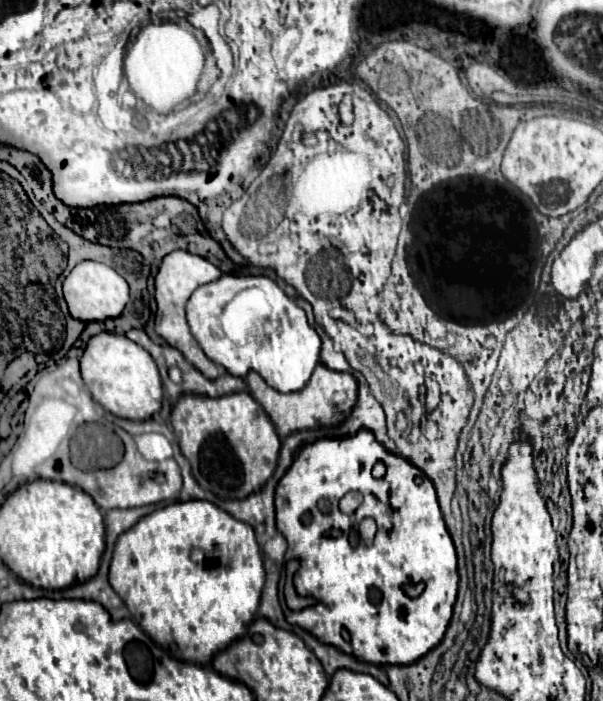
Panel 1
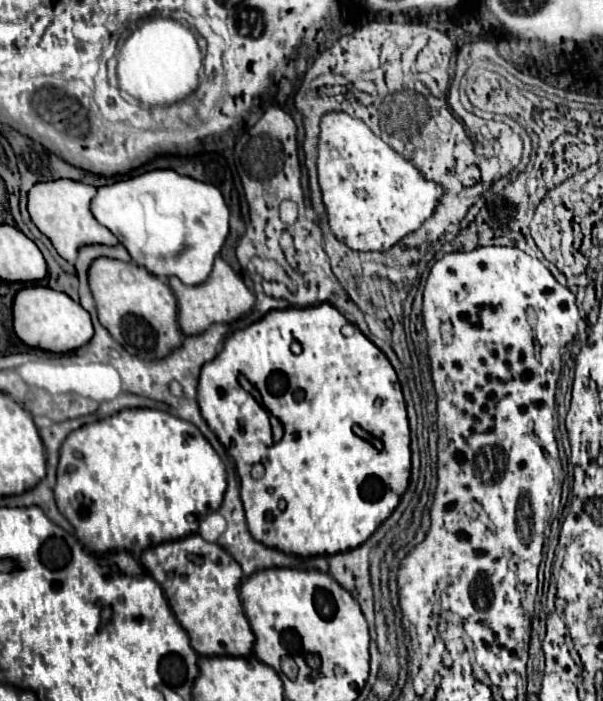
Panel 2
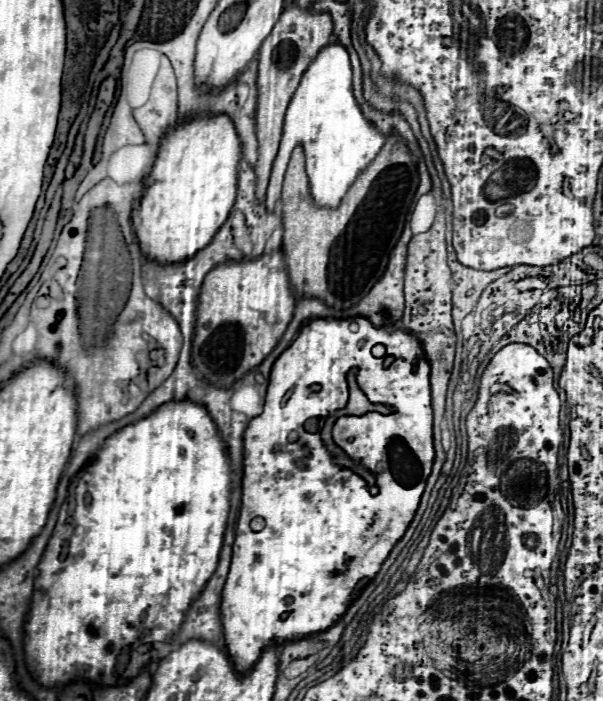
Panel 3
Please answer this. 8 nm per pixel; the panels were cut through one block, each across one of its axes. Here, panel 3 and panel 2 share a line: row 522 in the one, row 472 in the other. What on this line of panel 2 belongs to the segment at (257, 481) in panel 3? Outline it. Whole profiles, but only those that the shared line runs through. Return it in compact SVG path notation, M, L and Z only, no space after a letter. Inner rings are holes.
M328 302L310 306L310 308L284 308L284 310L270 310L268 314L264 314L258 322L250 324L248 328L236 330L228 340L224 340L224 348L222 352L216 356L216 360L210 360L208 364L204 364L202 372L200 372L200 384L198 384L198 404L202 410L204 420L208 422L208 426L212 428L212 432L218 436L218 440L224 444L224 448L230 452L230 456L236 462L236 470L240 476L240 496L244 502L244 510L246 510L246 520L248 520L248 528L250 534L276 550L282 552L290 552L290 554L298 554L298 556L316 556L316 554L336 554L336 552L344 552L350 548L360 546L364 540L370 538L370 534L390 516L390 512L398 506L400 496L406 492L408 488L408 480L410 480L410 428L408 428L408 418L406 418L406 404L404 404L404 396L401 390L400 382L396 378L396 372L392 368L392 364L388 362L386 354L374 346L362 332L360 328L354 326L354 334L352 336L344 336L342 328L348 324L348 320ZM292 342L300 342L302 344L302 354L294 354L290 350ZM238 374L244 374L248 378L248 382L252 384L252 390L244 390L238 384ZM268 412L274 414L282 426L284 426L284 436L280 442L272 440L272 430L270 430L270 422L268 422ZM358 424L360 428L368 430L370 434L374 434L376 438L382 440L384 450L378 450L372 442L356 436L352 432L352 426ZM262 454L268 458L264 462L266 474L264 478L254 480L250 476L250 468L258 462L262 462Z

